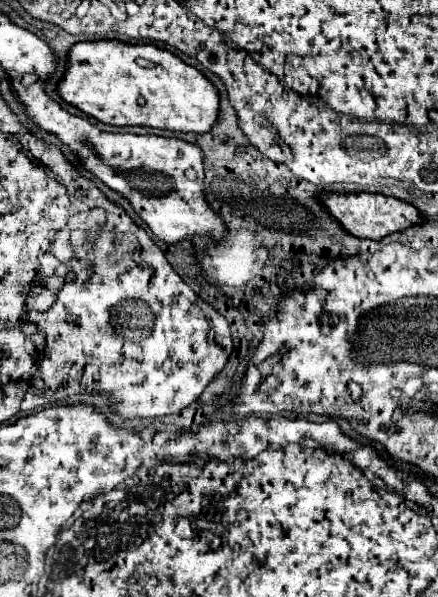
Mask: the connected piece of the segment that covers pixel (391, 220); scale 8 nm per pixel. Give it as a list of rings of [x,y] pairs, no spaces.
[[[322,194],[320,200],[326,210],[342,224],[342,228],[356,238],[382,240],[388,234],[402,232],[414,224],[422,224],[422,216],[416,206],[384,194]]]

